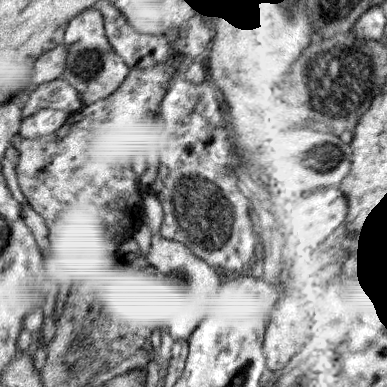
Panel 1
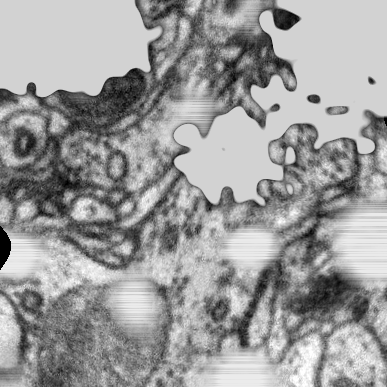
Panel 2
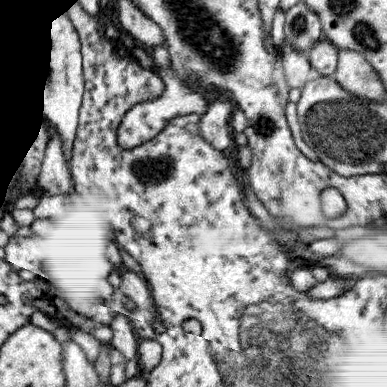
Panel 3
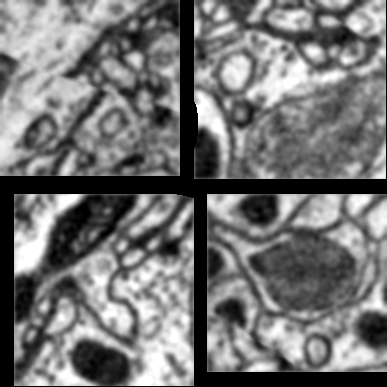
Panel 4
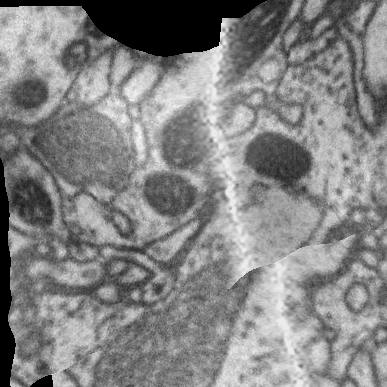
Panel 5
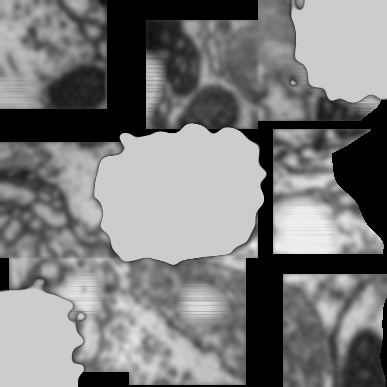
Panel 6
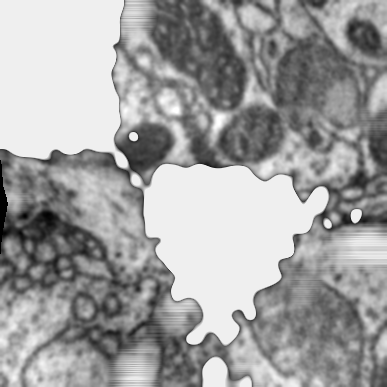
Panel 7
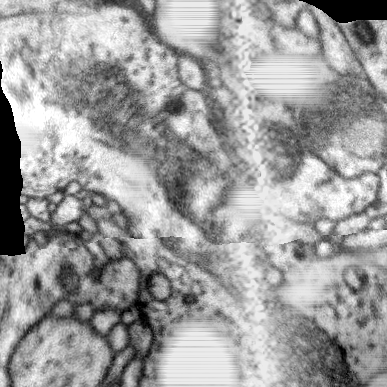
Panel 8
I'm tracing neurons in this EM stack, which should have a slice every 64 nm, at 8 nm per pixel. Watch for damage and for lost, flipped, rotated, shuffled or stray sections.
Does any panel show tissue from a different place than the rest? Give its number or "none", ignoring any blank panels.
1

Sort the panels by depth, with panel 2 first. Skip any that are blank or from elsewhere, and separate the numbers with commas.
2, 3, 4, 5, 6, 7, 8

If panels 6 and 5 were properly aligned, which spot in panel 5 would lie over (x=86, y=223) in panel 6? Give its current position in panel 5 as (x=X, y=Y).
(x=331, y=252)

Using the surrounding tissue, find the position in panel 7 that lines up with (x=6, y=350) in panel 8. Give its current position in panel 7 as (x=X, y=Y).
(x=21, y=363)

